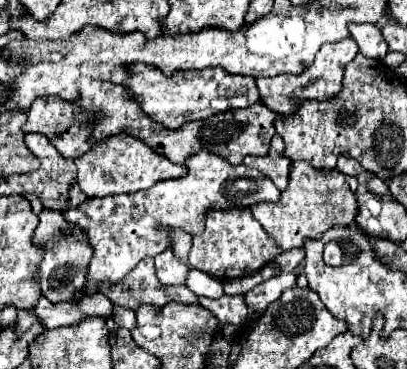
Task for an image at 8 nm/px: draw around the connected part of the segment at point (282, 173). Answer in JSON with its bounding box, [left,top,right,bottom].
[245,135,291,191]

